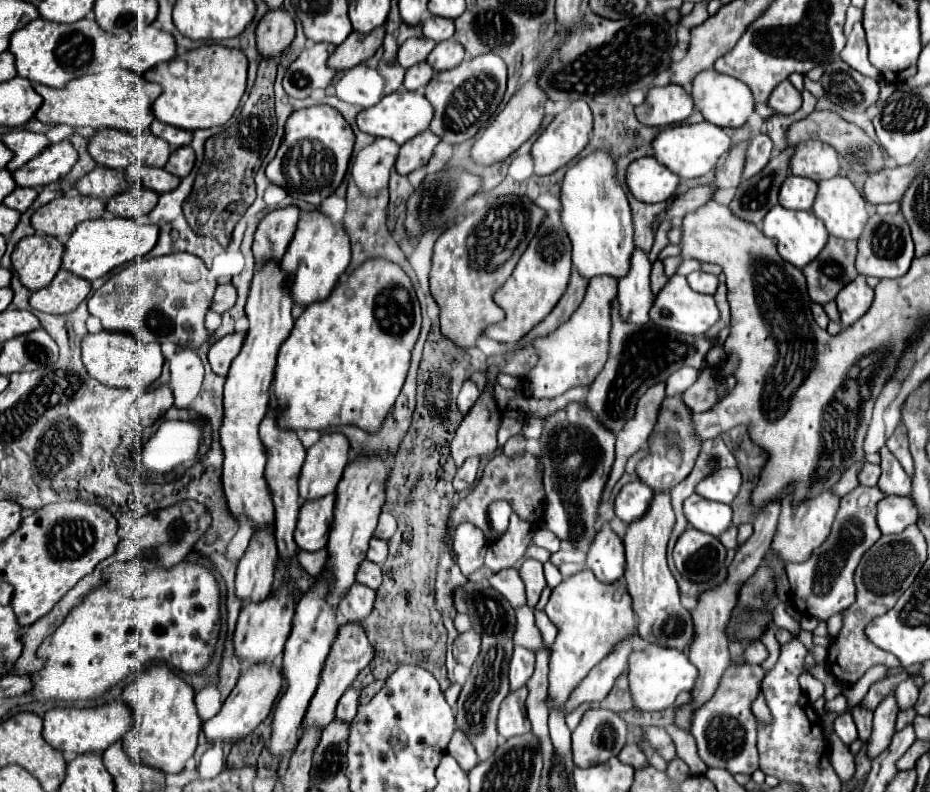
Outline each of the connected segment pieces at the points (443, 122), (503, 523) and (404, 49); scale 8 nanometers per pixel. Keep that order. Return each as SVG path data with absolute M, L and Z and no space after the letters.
M493 53L473 57L453 69L447 69L445 73L437 73L437 77L429 81L429 85L425 87L425 97L435 109L431 131L451 145L475 137L477 131L485 127L495 115L505 95L505 89L507 89L507 67L501 61L501 57Z
M497 501L491 505L489 509L489 523L495 531L505 531L509 527L509 515L511 515L511 507L505 501Z
M411 37L411 39L407 39L399 47L399 63L405 69L409 69L409 67L425 61L433 47L435 47L435 41L433 39L427 39L427 37Z

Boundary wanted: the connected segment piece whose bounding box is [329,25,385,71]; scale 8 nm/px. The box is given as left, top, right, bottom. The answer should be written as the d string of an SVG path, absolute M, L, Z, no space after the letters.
M377 27L371 33L351 33L329 57L329 67L335 71L343 71L343 69L351 69L363 61L367 61L369 57L373 57L373 53L381 47L385 37L385 27Z

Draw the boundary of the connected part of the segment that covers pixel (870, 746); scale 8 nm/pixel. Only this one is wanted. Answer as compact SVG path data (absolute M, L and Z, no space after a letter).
M889 695L885 701L881 701L881 705L875 709L875 717L873 717L873 733L867 741L867 757L875 759L879 753L883 753L889 743L891 737L895 733L895 719L897 719L899 707L895 703L895 695Z

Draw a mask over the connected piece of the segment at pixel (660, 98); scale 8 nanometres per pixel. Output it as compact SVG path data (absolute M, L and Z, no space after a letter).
M665 85L651 87L645 101L635 107L635 115L639 123L665 127L685 121L693 113L693 99L681 85Z

